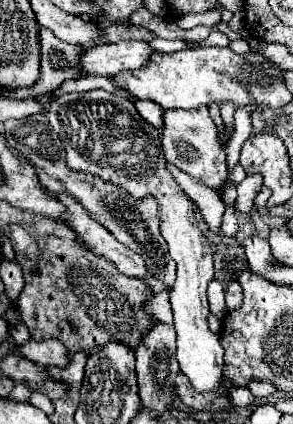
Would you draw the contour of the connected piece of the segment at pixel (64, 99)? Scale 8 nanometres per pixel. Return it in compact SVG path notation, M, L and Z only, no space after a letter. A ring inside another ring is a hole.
M90 90L82 94L62 94L52 100L48 110L48 122L52 130L62 138L66 150L66 166L94 174L104 182L118 184L134 200L154 196L160 206L160 234L164 236L170 256L178 264L178 278L170 290L170 304L174 312L174 326L178 334L176 358L180 370L190 378L198 392L218 388L218 380L224 368L224 348L216 334L208 330L208 300L206 286L214 278L212 248L208 238L198 228L190 198L180 184L166 170L162 154L160 132L154 130L134 108L134 100L110 94L106 90Z

